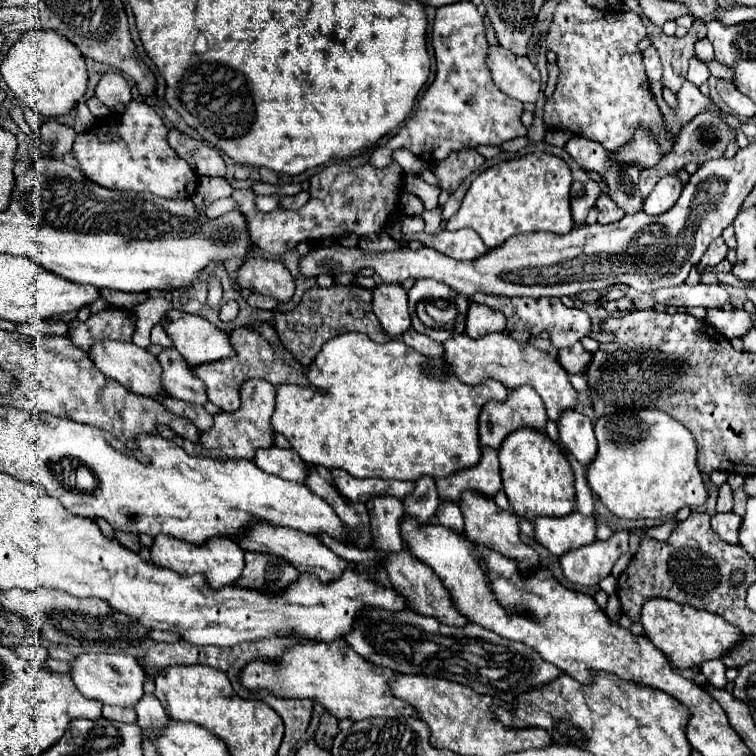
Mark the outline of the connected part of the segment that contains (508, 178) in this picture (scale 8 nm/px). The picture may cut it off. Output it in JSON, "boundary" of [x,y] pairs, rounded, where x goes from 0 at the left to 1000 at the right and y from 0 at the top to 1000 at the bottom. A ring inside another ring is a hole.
{"boundary":[[[698,202],[640,224],[622,245],[608,279],[590,295],[593,306],[624,300],[646,329],[664,324],[685,308],[728,306],[746,311],[759,300],[754,284],[754,221],[728,202]]]}

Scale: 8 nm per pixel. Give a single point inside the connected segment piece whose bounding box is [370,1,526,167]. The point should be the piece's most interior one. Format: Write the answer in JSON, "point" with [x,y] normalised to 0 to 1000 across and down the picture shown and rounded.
{"point":[612,143]}

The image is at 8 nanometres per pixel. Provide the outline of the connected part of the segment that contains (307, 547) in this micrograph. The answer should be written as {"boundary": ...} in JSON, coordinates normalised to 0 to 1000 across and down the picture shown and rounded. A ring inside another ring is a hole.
{"boundary":[[[344,689],[344,694],[333,694],[333,700],[328,700],[328,705],[323,705],[323,710],[317,710],[315,721],[323,729],[344,729],[344,731],[362,731],[373,739],[378,739],[381,745],[386,745],[397,758],[407,755],[413,761],[418,761],[423,769],[434,771],[444,763],[450,763],[450,758],[458,750],[468,750],[468,745],[460,745],[455,739],[450,739],[447,734],[442,734],[431,721],[426,721],[418,710],[413,708],[402,708],[402,705],[392,705],[392,700],[381,700],[381,697],[368,697],[368,694],[354,694],[354,689]]]}

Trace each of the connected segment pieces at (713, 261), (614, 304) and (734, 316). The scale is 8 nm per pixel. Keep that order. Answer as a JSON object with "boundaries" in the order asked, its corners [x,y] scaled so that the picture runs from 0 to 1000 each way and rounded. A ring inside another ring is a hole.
{"boundaries":[[[[950,313],[937,329],[934,329],[934,335],[931,335],[931,340],[926,343],[926,358],[934,353],[934,351],[950,351],[958,340],[960,340],[960,335],[963,335],[963,327],[960,327],[960,321],[958,321],[958,316],[955,313]]],[[[828,390],[813,398],[804,398],[799,402],[799,405],[806,413],[832,411],[837,405],[837,397],[835,393]],[[803,405],[806,405],[806,406],[803,406]],[[811,407],[812,407],[812,410],[808,410]]],[[[937,409],[934,425],[960,446],[981,446],[989,435],[997,433],[997,422],[984,409],[971,409],[971,411]]]]}

